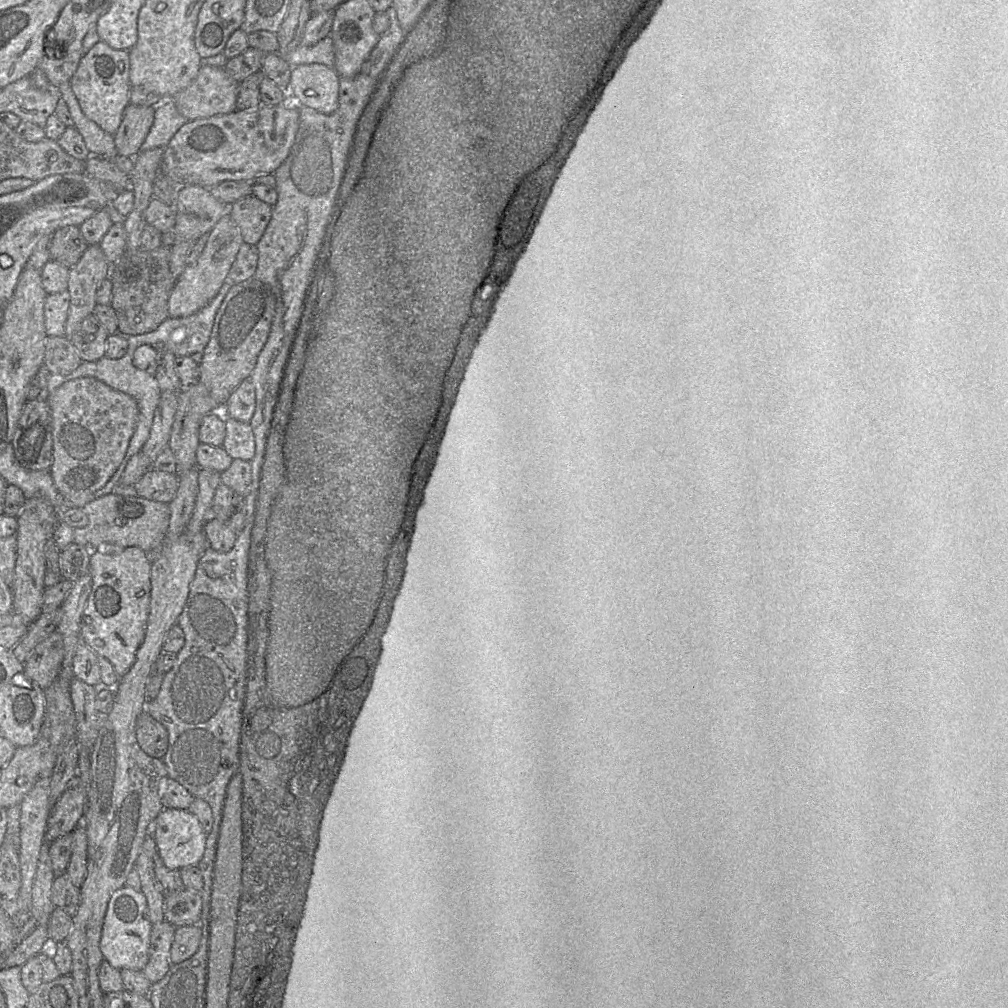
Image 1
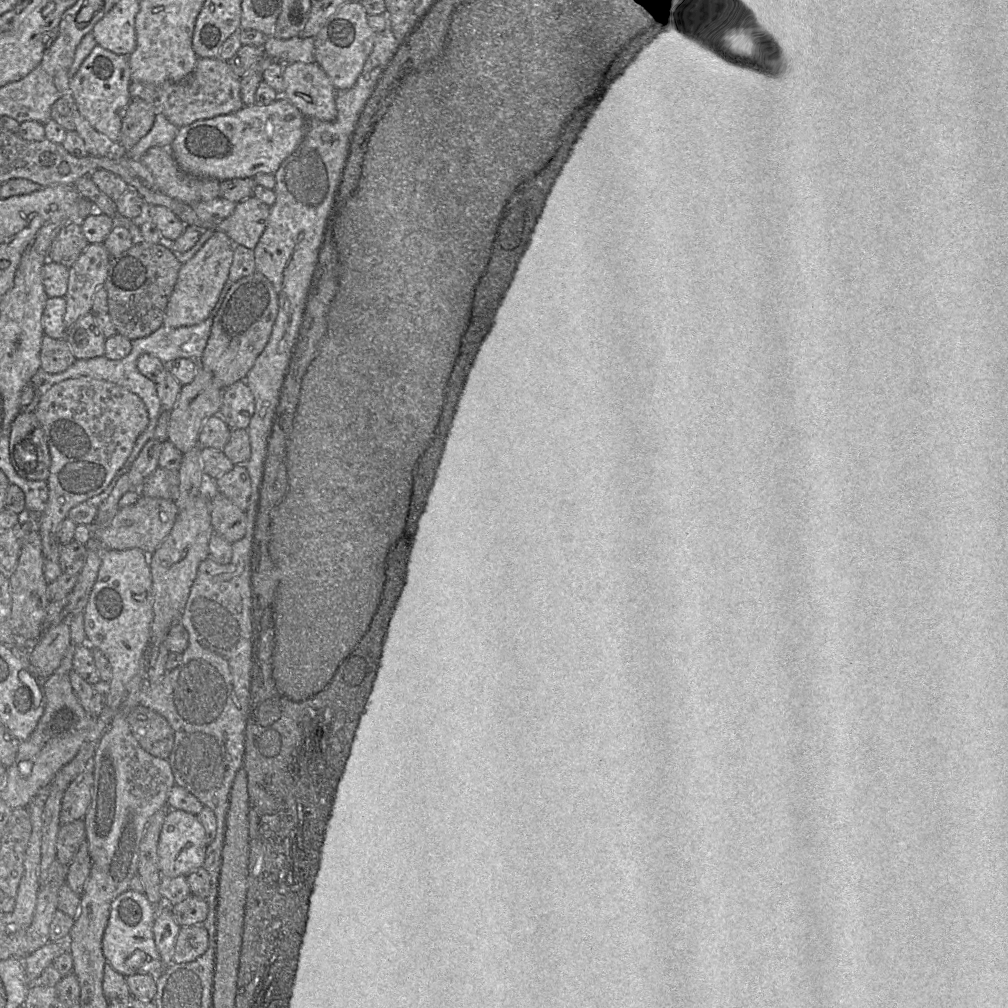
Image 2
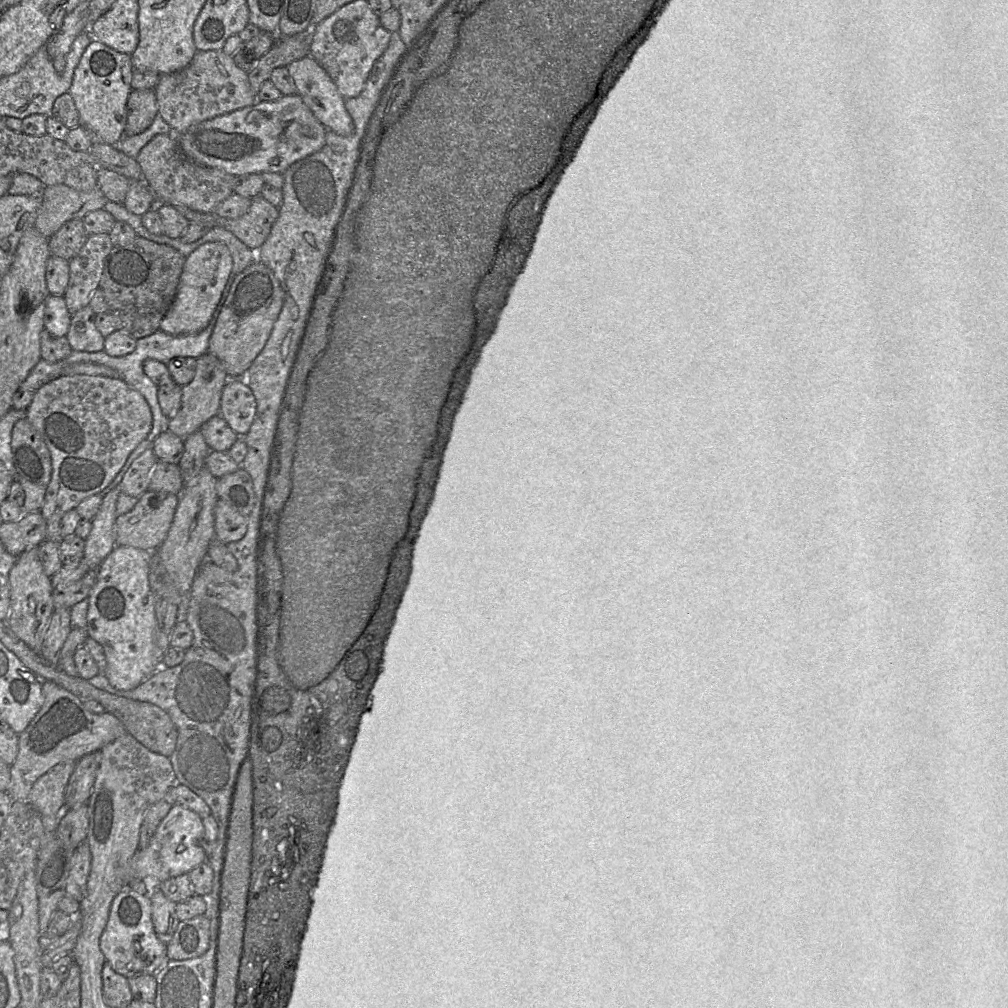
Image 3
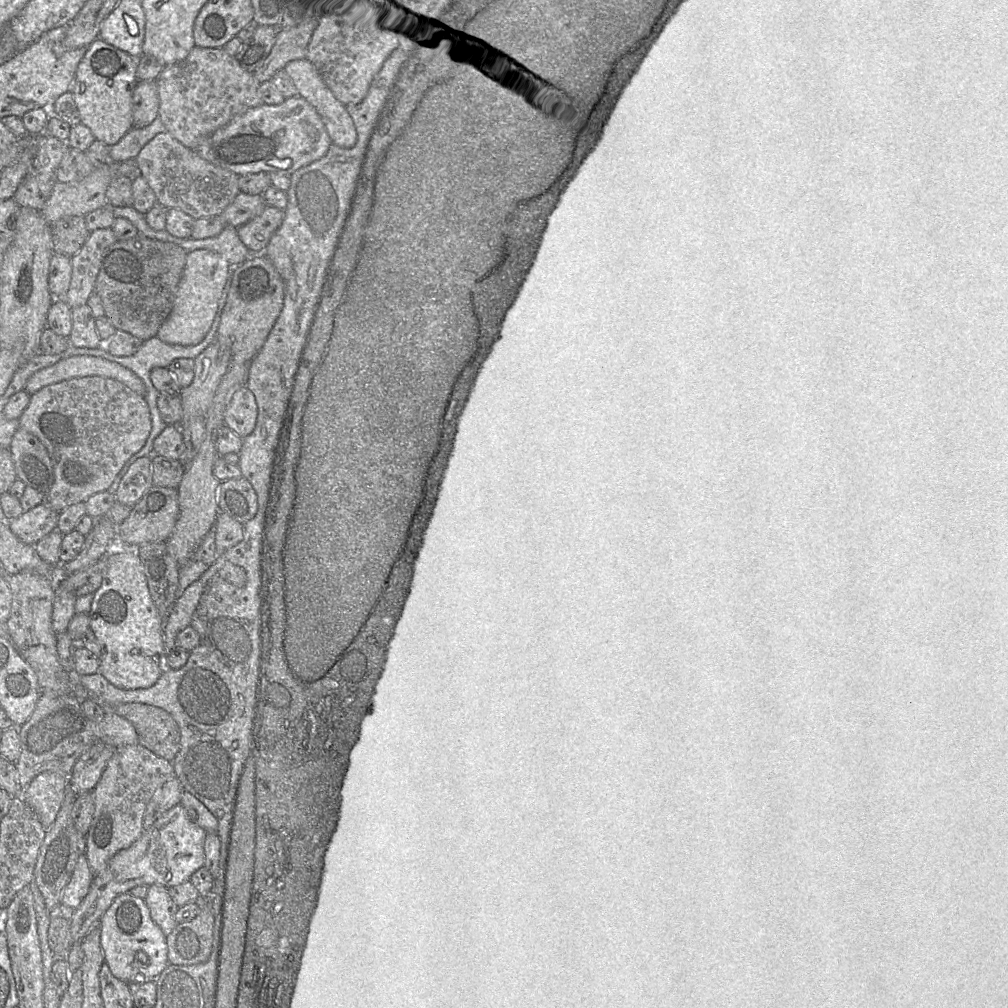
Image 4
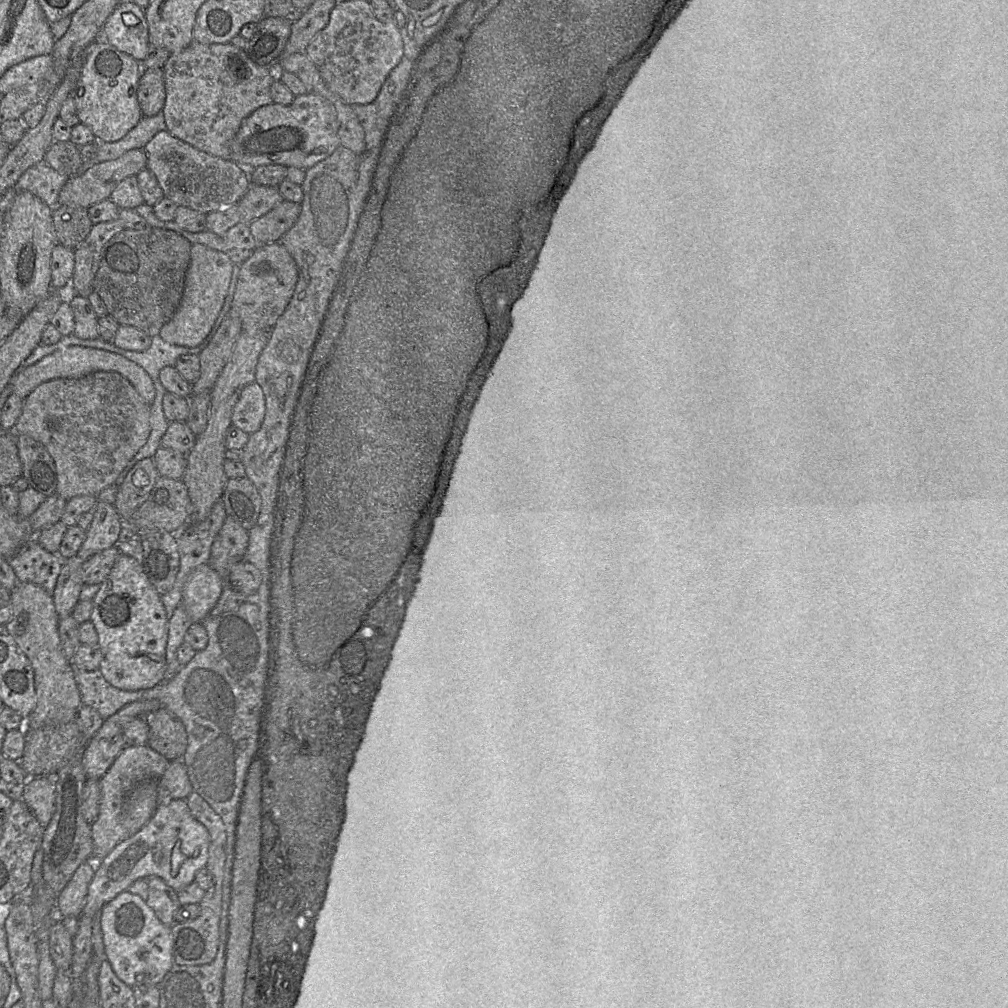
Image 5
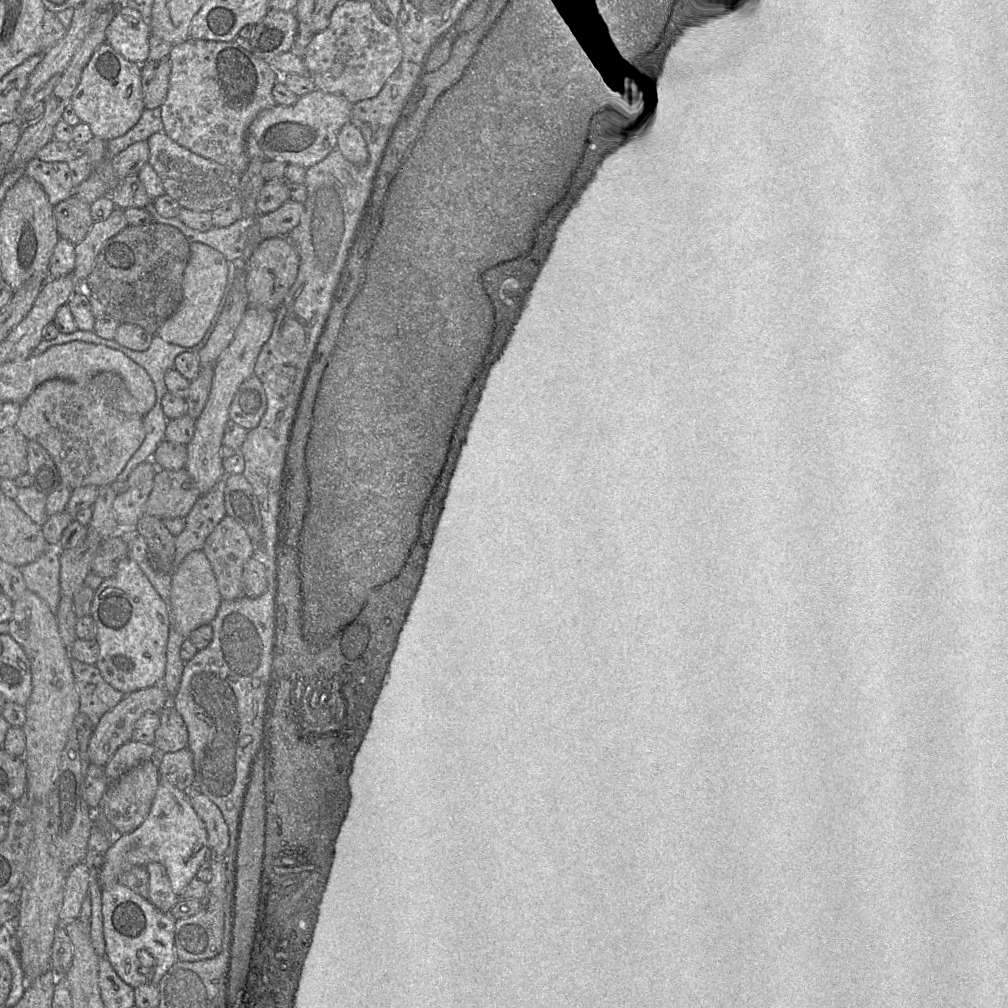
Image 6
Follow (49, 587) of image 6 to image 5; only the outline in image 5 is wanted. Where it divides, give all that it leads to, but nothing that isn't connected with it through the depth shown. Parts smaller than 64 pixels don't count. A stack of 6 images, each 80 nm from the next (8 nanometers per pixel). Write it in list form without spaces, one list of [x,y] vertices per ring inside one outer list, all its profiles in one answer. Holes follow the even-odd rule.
[[[34,538],[25,543],[15,555],[7,559],[18,581],[42,587],[53,597],[63,561],[58,554],[43,549]]]

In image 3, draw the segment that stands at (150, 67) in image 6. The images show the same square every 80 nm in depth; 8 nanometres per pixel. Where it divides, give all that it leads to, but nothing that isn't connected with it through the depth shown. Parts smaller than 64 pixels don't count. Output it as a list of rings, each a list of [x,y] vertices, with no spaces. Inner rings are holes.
[[[155,89],[131,90],[127,101],[125,135],[131,136],[145,131],[157,114]]]

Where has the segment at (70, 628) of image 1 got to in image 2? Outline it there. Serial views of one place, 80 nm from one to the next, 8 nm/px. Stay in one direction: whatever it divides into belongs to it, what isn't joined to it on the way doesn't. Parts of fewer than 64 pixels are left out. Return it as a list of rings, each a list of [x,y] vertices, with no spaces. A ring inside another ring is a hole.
[[[92,538],[88,544],[85,565],[78,574],[77,583],[72,590],[73,601],[69,605],[70,617],[75,613],[83,612],[87,605],[93,586],[97,580],[103,550],[107,549],[102,549]]]

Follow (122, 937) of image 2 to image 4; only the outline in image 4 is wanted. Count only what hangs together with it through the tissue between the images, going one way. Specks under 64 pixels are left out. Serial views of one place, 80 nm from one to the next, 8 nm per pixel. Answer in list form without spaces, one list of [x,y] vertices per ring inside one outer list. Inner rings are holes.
[[[131,893],[118,896],[103,914],[98,927],[104,961],[119,980],[128,984],[155,982],[169,965],[167,936],[152,920],[145,899]]]

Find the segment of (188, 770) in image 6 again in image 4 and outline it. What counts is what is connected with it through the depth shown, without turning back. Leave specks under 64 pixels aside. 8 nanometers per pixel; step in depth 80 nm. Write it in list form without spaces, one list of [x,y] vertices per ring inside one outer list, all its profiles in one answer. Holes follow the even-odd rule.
[[[173,777],[165,782],[153,795],[147,805],[143,829],[149,829],[163,813],[180,804],[184,789],[177,779]]]

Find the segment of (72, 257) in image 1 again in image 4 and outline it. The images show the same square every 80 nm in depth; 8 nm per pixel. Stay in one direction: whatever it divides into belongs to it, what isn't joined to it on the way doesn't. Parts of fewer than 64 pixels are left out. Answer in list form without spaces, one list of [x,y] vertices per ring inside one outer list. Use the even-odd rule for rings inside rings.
[[[64,216],[50,224],[53,253],[69,257],[75,255],[83,246],[90,231],[86,226],[85,216]]]

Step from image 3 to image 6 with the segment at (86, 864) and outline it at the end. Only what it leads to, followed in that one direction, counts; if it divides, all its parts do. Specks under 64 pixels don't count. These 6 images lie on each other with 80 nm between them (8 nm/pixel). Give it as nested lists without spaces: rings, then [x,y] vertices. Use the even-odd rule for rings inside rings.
[[[79,863],[68,872],[60,910],[62,923],[79,919],[82,904],[89,895],[89,885],[90,869],[86,863]]]

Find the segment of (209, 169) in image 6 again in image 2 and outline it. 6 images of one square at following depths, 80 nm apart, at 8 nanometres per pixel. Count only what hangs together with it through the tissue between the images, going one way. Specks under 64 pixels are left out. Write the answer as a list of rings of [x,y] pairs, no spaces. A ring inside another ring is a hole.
[[[151,147],[140,160],[152,173],[157,190],[172,199],[194,204],[219,197],[219,180],[184,172],[167,147]]]

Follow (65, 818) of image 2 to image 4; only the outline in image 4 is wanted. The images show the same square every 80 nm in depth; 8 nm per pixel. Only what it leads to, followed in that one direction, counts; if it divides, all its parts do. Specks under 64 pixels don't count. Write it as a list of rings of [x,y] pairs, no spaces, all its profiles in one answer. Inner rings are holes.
[[[104,743],[95,744],[78,759],[68,776],[68,783],[77,795],[91,793],[115,749]]]

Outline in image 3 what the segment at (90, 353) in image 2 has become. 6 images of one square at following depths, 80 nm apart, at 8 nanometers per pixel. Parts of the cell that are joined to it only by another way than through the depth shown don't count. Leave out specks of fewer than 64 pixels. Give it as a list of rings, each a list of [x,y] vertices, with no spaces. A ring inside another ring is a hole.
[[[85,306],[71,315],[71,323],[66,338],[74,351],[99,352],[104,350],[105,338],[95,324],[96,314],[90,306]]]

